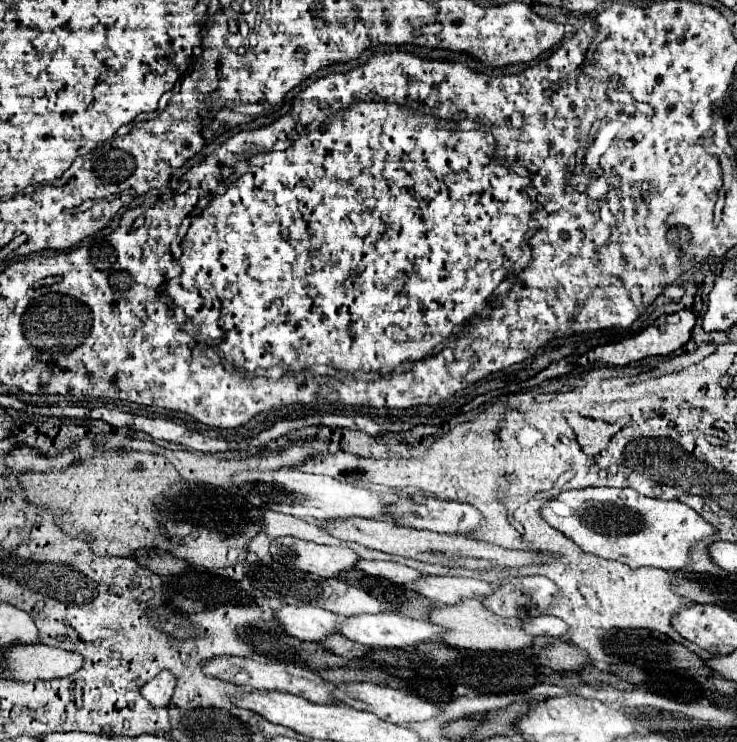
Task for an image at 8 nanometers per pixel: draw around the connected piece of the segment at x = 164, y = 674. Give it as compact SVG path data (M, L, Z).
M162 670L156 678L146 682L140 692L152 706L160 708L160 706L170 702L174 686L176 686L176 676L170 670Z

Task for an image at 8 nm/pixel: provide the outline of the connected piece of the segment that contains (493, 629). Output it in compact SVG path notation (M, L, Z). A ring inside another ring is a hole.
M474 598L454 606L438 606L432 610L428 620L448 628L448 636L444 636L442 642L454 648L478 650L478 652L506 652L506 650L522 650L532 646L532 636L524 632L520 618L502 618Z

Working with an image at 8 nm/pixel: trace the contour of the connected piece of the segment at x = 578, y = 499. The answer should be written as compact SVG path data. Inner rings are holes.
M584 488L562 492L544 504L542 516L552 528L574 540L584 552L618 560L630 568L652 566L672 572L692 564L690 552L694 544L718 532L716 526L706 522L686 504L678 500L648 498L632 488Z

